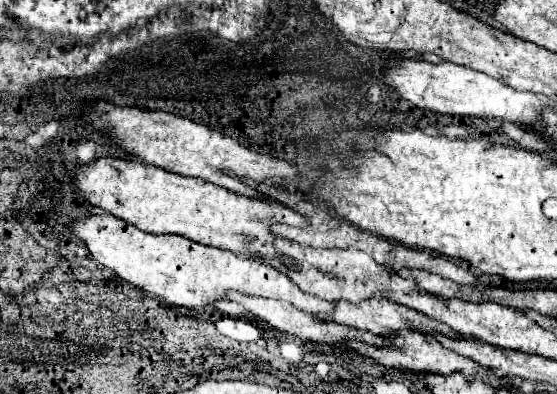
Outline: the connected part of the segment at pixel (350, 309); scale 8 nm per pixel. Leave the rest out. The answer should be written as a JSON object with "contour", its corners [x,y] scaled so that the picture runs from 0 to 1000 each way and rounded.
{"contour":[[[668,754],[668,759],[646,764],[646,769],[600,764],[600,789],[596,789],[596,799],[589,799],[589,805],[567,799],[567,805],[571,805],[571,810],[582,810],[582,815],[603,815],[603,820],[614,820],[614,825],[625,825],[625,830],[654,835],[654,840],[664,840],[664,845],[671,845],[671,850],[693,850],[697,840],[740,835],[736,825],[729,825],[729,815],[736,815],[736,820],[743,820],[743,830],[750,830],[750,835],[779,835],[779,840],[790,840],[790,845],[797,845],[797,850],[804,850],[804,855],[826,855],[822,845],[811,845],[811,835],[804,835],[804,825],[790,825],[786,815],[772,815],[772,810],[761,805],[758,794],[747,794],[743,784],[732,784],[732,779],[725,779],[725,774],[693,764],[689,754]]]}

